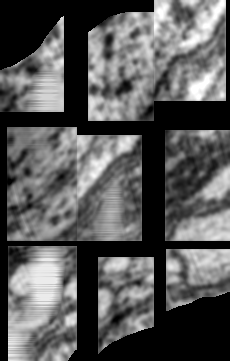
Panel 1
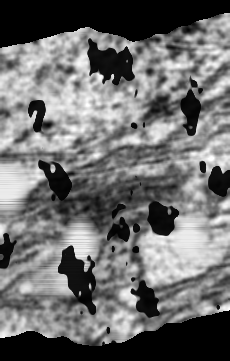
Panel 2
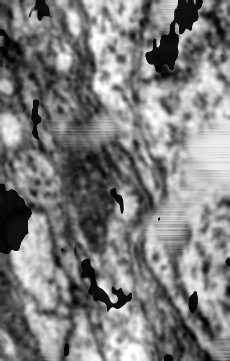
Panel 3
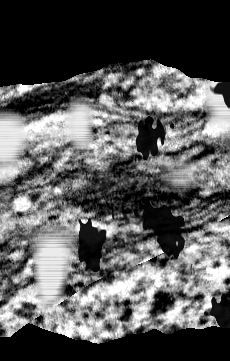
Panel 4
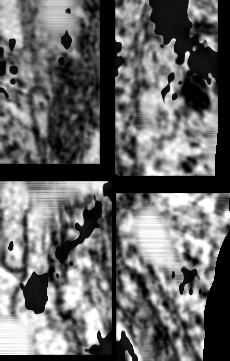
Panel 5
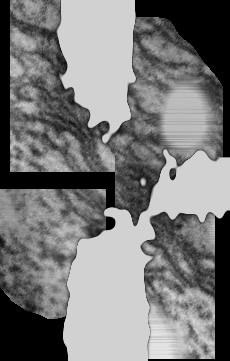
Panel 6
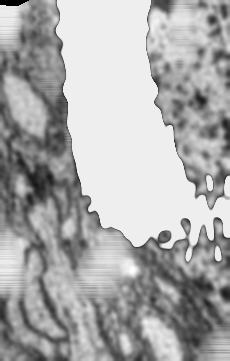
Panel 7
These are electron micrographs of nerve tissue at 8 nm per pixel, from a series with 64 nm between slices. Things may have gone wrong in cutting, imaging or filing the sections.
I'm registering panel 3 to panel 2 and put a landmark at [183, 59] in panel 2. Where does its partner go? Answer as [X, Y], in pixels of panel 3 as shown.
[216, 276]

